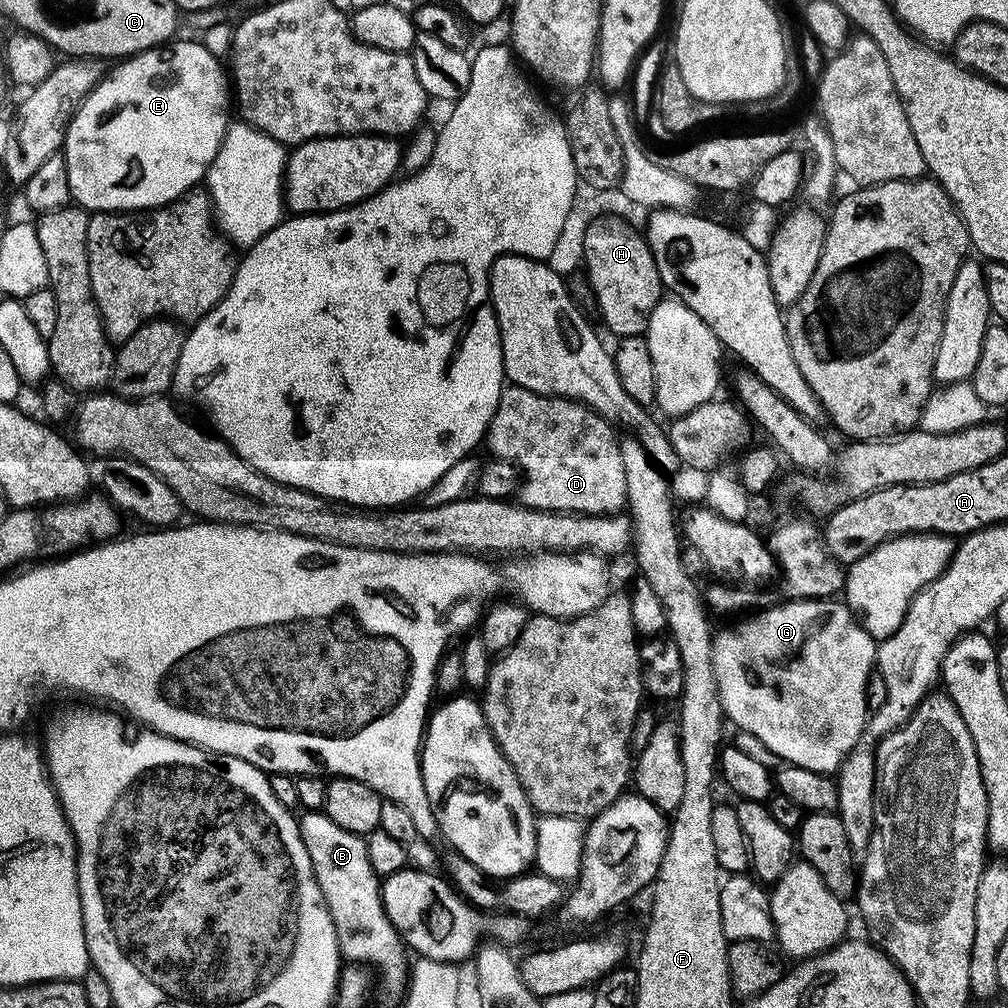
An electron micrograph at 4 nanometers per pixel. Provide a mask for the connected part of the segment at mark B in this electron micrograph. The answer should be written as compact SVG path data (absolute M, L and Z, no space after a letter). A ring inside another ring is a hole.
M308 810L299 817L298 823L302 842L310 854L312 869L316 875L324 900L332 914L332 924L336 927L336 937L340 942L340 954L345 961L374 966L380 971L378 976L378 992L388 1000L399 1001L405 994L406 981L409 979L410 960L404 957L406 945L396 932L386 910L382 895L382 880L377 876L374 866L370 866L368 857L368 841L358 834L350 834L350 830L342 830L342 826L324 815L320 810Z

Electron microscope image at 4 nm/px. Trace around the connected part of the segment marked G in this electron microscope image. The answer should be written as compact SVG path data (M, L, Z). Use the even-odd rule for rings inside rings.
M829 598L827 600L794 600L789 599L788 604L780 604L777 608L768 608L765 612L757 611L755 614L757 616L749 615L747 618L749 620L744 620L741 624L736 624L733 628L728 628L725 632L717 631L714 636L714 641L712 644L712 653L714 654L714 664L716 666L716 677L718 678L720 686L720 697L723 700L724 706L724 715L729 721L732 720L741 728L744 732L749 732L756 740L761 740L770 751L773 752L776 756L781 756L784 759L784 762L787 762L789 765L805 768L806 770L814 770L815 772L823 772L825 774L832 774L839 769L840 765L844 763L844 759L848 757L849 754L854 750L856 743L860 741L860 735L864 732L864 726L868 723L868 717L870 715L870 707L868 708L868 675L873 675L874 665L876 662L876 650L878 647L877 641L872 639L872 636L865 630L864 625L860 623L859 619L854 615L851 608L848 607L847 603L841 602L836 598Z

